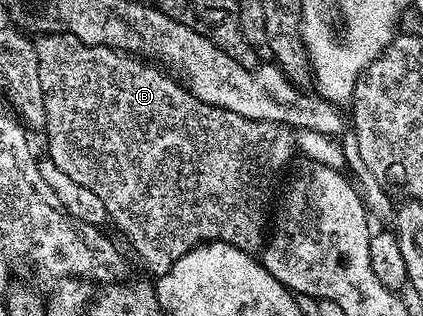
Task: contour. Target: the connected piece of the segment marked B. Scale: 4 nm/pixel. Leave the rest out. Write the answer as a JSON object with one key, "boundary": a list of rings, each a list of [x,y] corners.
{"boundary":[[[45,34],[35,42],[35,51],[37,52],[37,68],[39,69],[39,79],[41,80],[41,92],[43,93],[43,103],[45,104],[45,131],[47,130],[47,150],[46,157],[53,160],[53,164],[57,164],[57,168],[61,168],[61,172],[65,172],[65,176],[69,176],[69,180],[77,180],[77,184],[81,184],[81,188],[89,188],[89,192],[93,192],[93,196],[98,196],[101,204],[105,204],[107,209],[107,217],[115,226],[131,241],[131,246],[137,253],[143,257],[143,262],[152,270],[152,275],[158,276],[169,272],[169,268],[173,268],[173,264],[177,264],[177,260],[181,260],[181,256],[185,256],[185,252],[194,250],[196,246],[202,246],[205,242],[224,242],[230,246],[236,246],[239,250],[248,252],[262,251],[265,245],[265,235],[269,230],[269,218],[267,222],[267,213],[269,215],[273,210],[273,203],[276,201],[277,192],[275,194],[275,181],[279,178],[279,173],[286,168],[291,162],[291,157],[297,154],[296,135],[293,133],[292,127],[282,126],[279,122],[266,122],[265,120],[249,120],[245,116],[237,116],[237,112],[229,112],[222,110],[220,106],[210,106],[205,102],[199,101],[194,94],[187,88],[186,85],[178,77],[172,76],[166,69],[160,68],[158,65],[152,64],[150,61],[144,60],[142,57],[128,54],[121,50],[110,50],[107,46],[90,46],[81,40],[77,40],[77,36],[72,34]]]}

